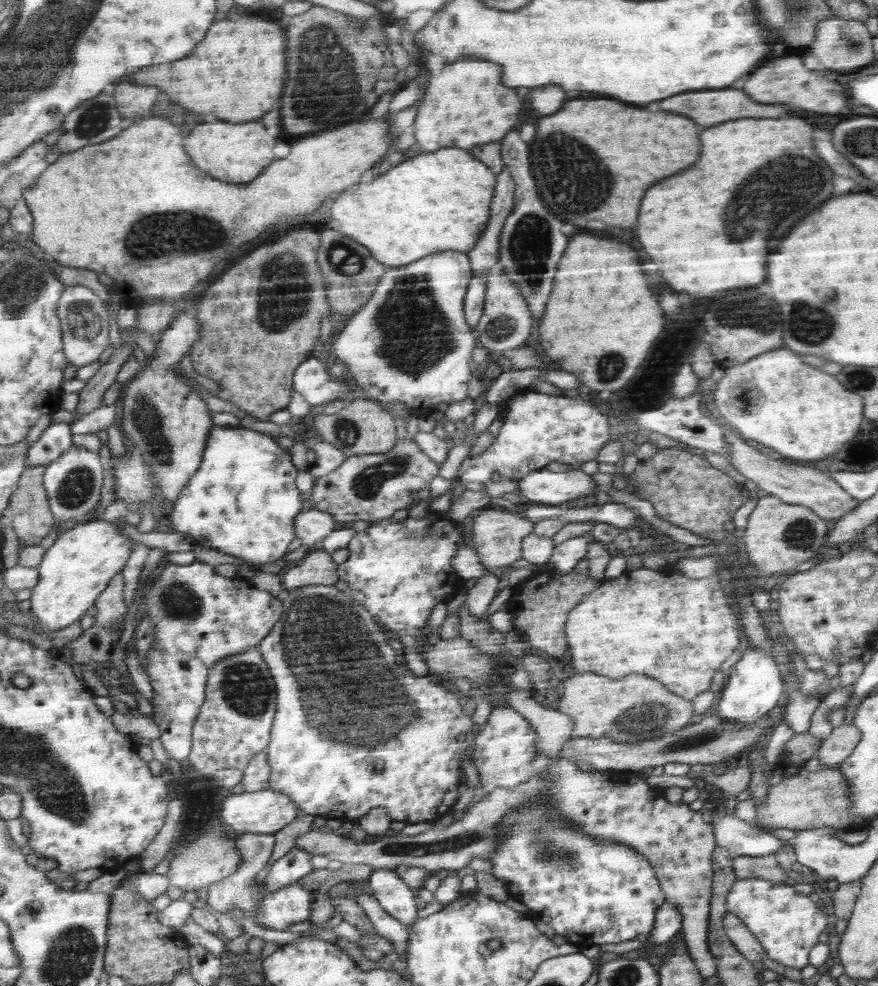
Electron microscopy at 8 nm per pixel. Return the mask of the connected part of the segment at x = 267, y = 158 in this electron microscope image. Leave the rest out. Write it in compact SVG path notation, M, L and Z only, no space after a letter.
M210 122L198 126L190 142L186 144L188 154L198 162L201 170L208 174L214 174L214 178L222 179L224 182L249 183L258 178L260 172L274 160L272 148L274 148L274 134L268 132L268 128L260 122L246 122L246 124L232 124L232 122Z

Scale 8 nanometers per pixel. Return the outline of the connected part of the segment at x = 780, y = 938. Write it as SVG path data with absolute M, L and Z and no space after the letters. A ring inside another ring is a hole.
M763 878L737 879L729 891L727 912L743 920L748 930L765 948L767 956L786 968L804 968L818 936L828 924L828 917L808 896L796 894L786 883L773 883Z

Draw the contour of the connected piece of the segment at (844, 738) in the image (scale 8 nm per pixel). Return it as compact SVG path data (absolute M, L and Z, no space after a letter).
M853 724L833 727L830 736L821 742L815 757L826 768L837 768L850 757L850 754L853 754L860 740L861 730Z

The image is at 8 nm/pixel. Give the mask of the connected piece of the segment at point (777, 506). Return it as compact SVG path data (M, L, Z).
M760 494L758 503L755 504L754 510L752 510L747 520L743 535L743 545L751 564L757 572L762 576L770 576L770 574L776 574L776 572L784 572L790 570L790 568L796 568L802 562L812 561L814 556L821 556L818 554L818 548L824 544L826 532L828 532L826 522L822 520L821 515L814 514L810 507L782 502L776 496Z

